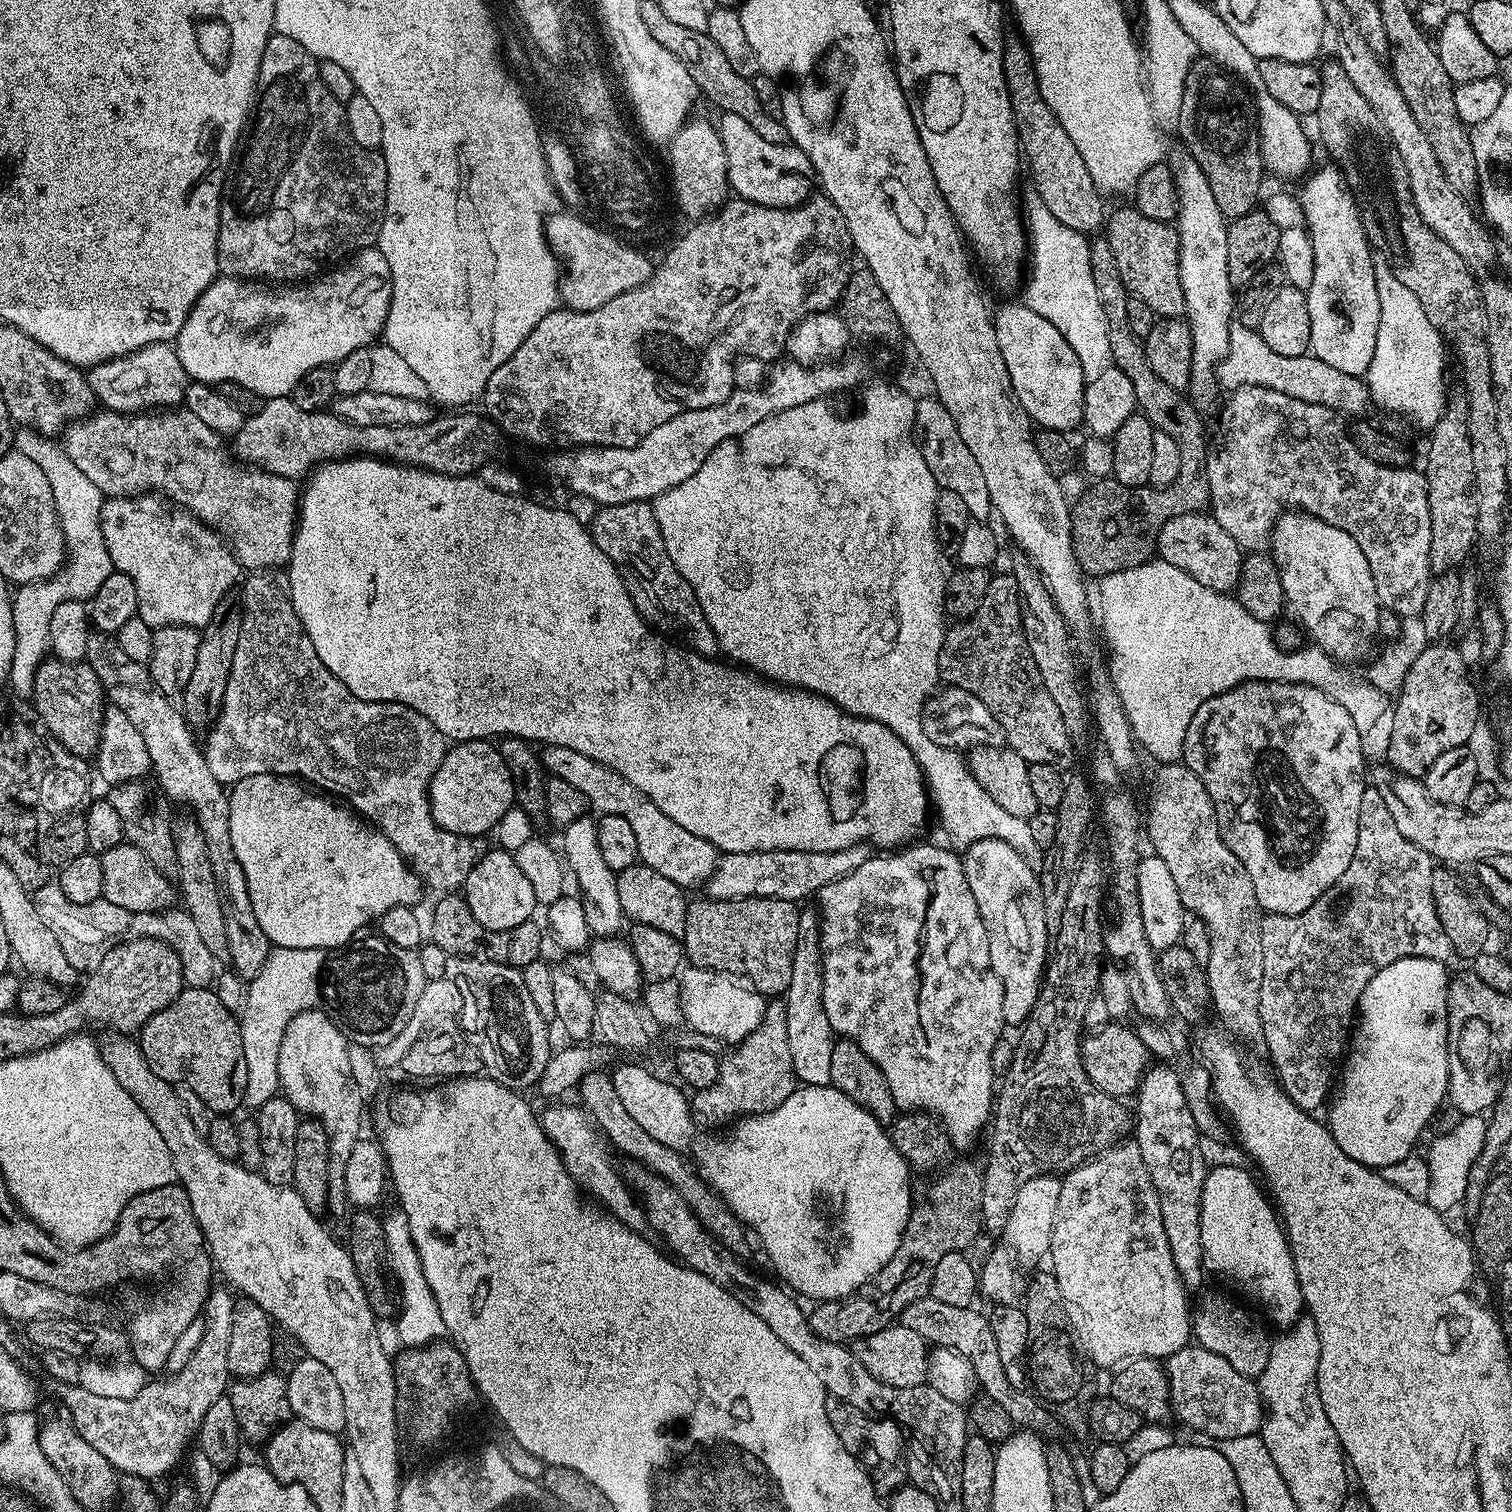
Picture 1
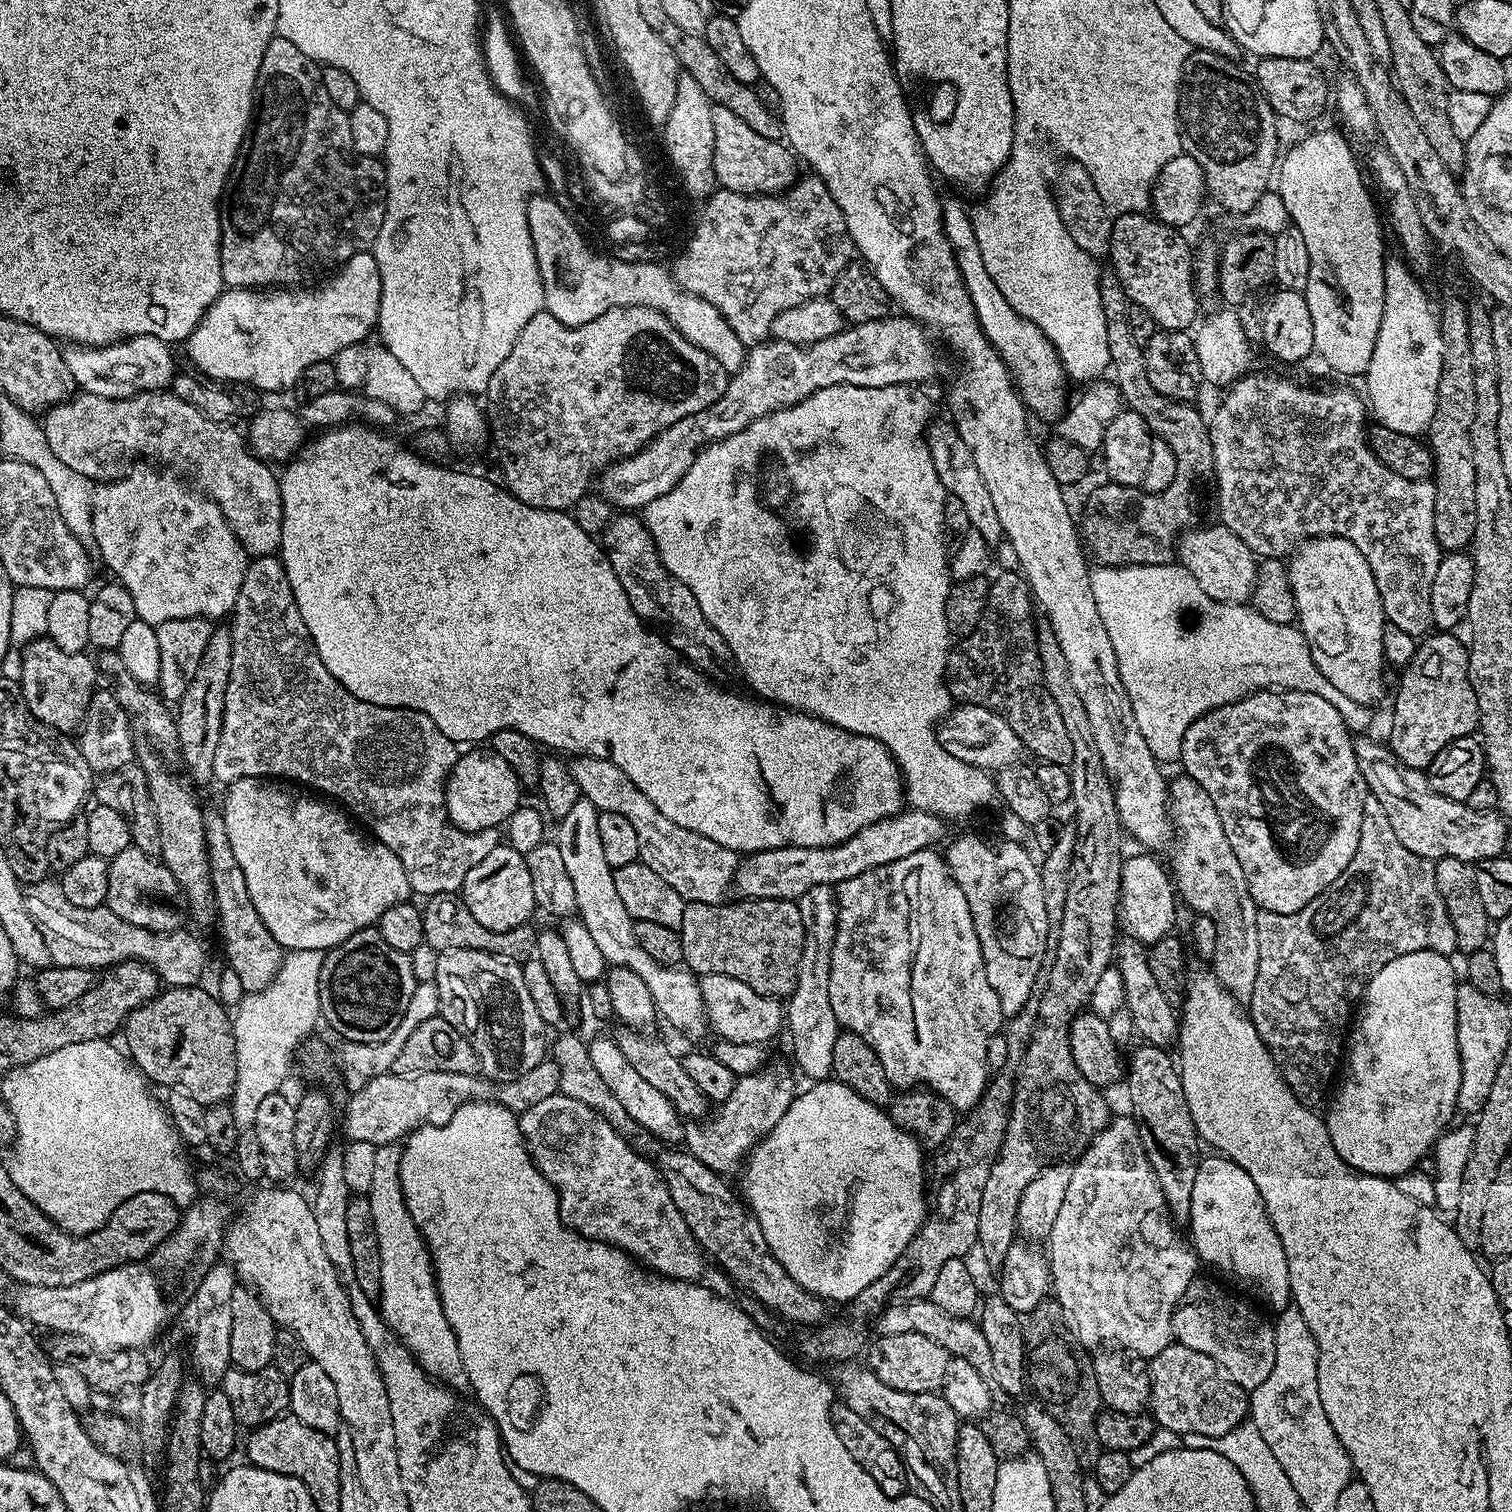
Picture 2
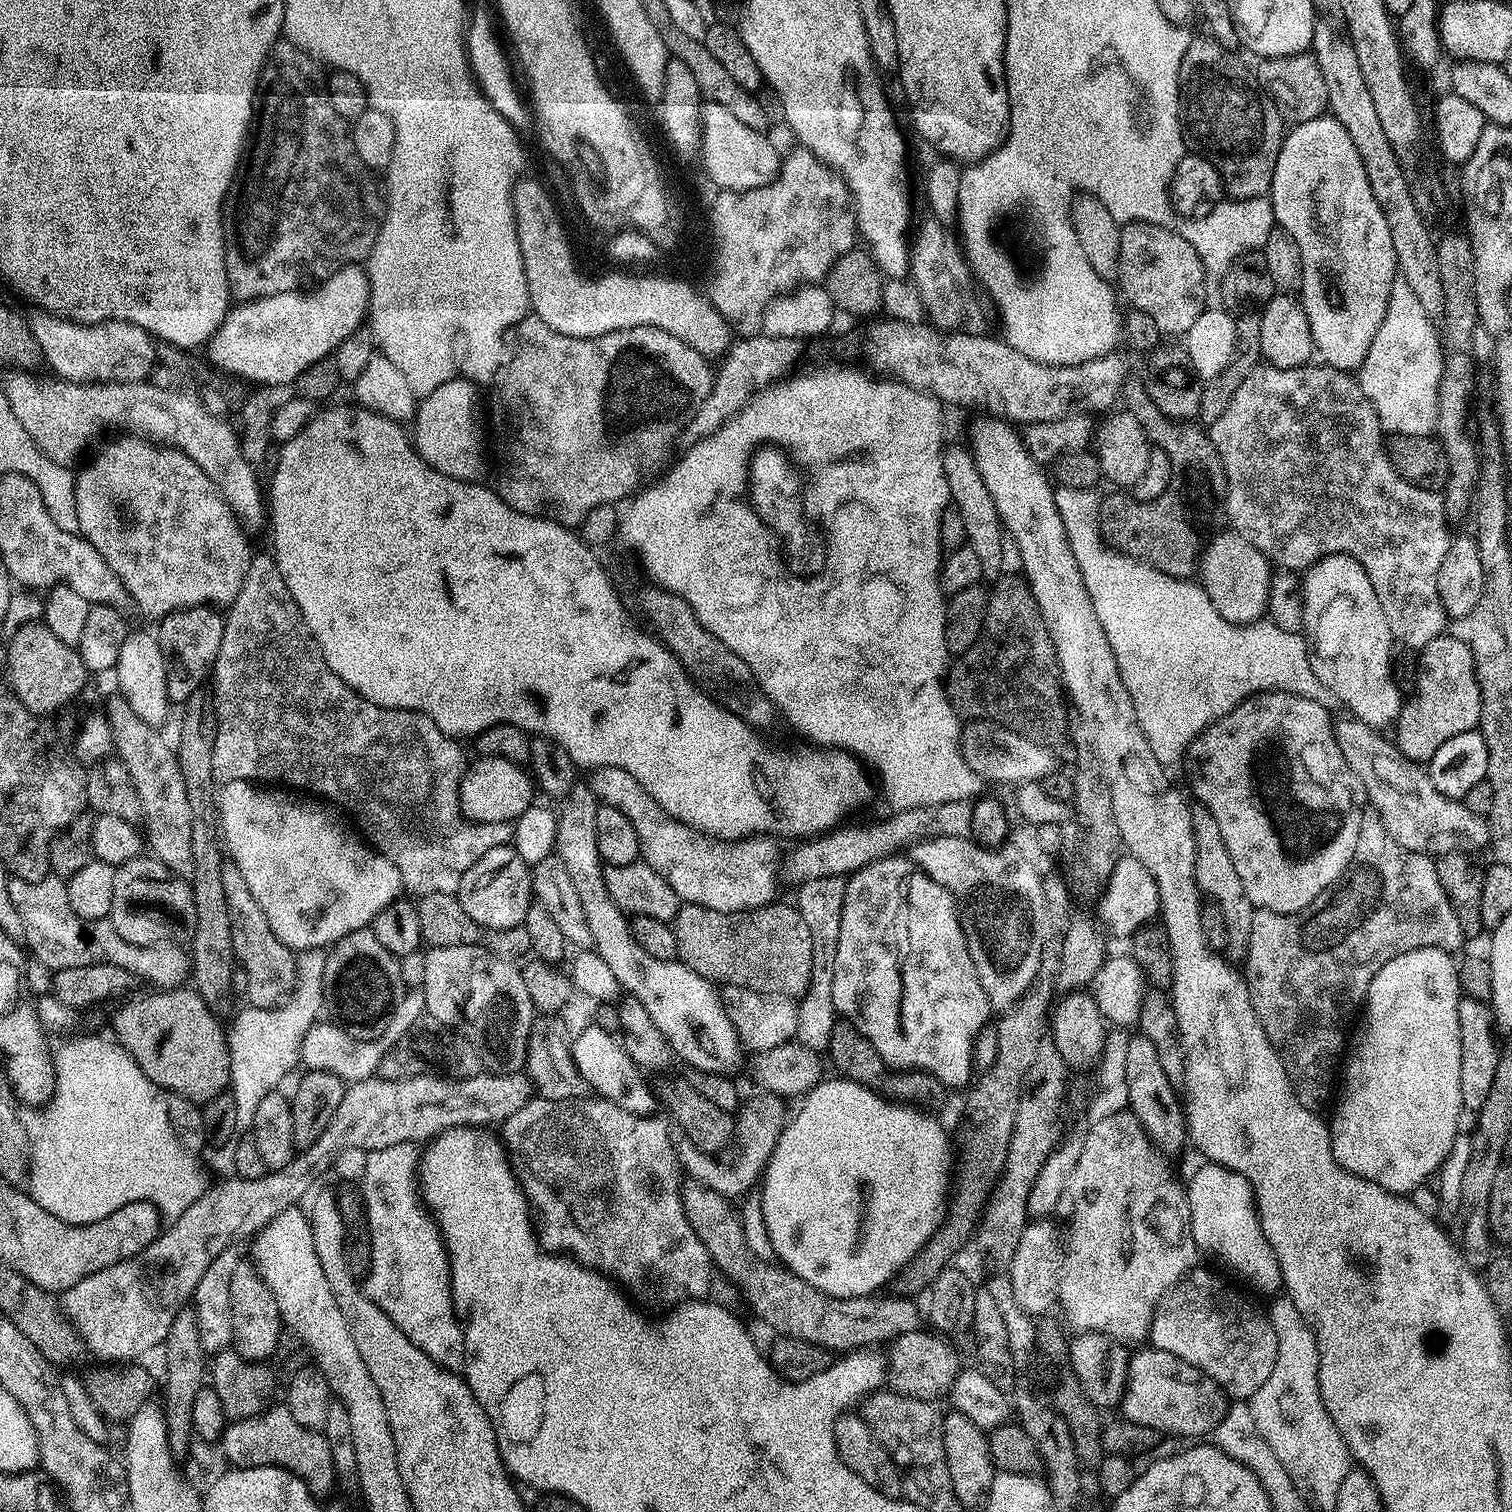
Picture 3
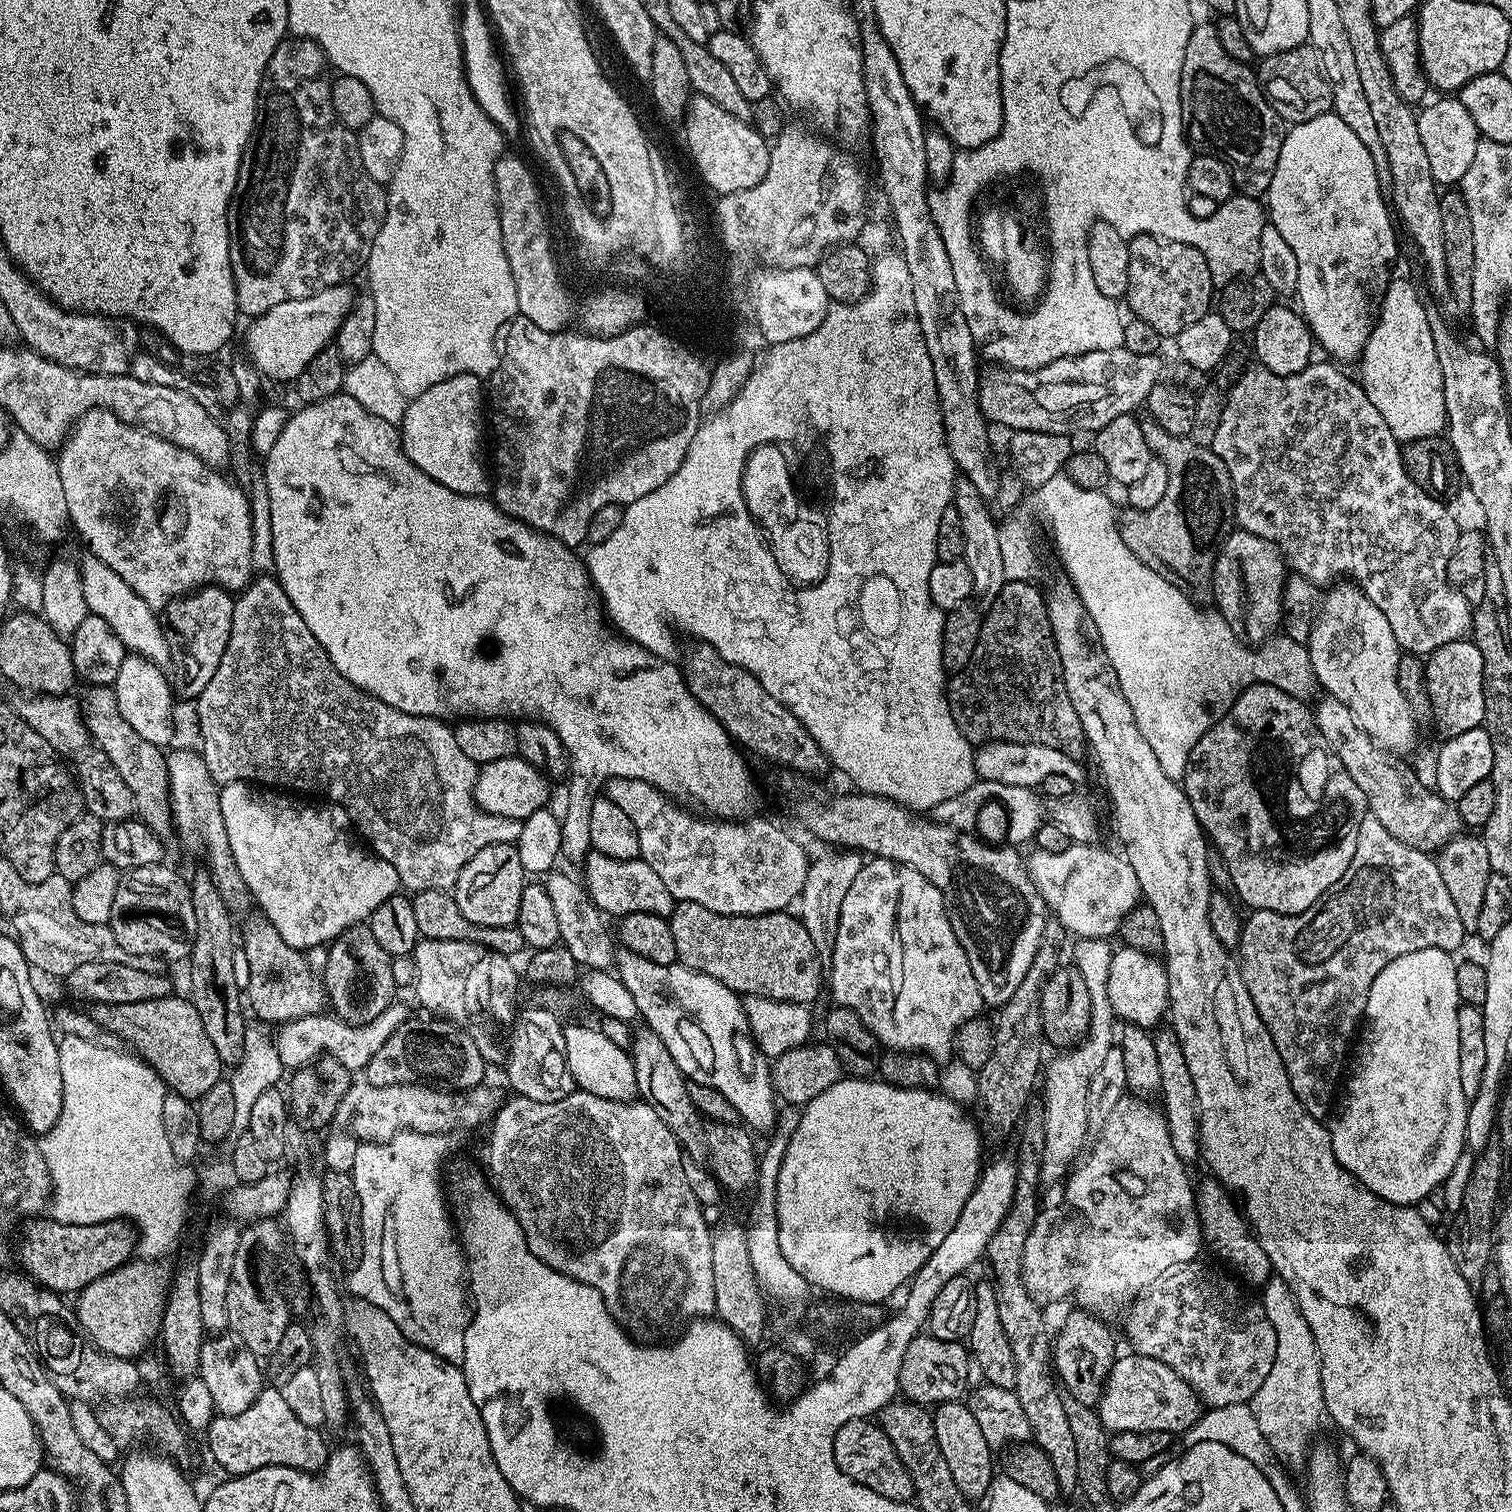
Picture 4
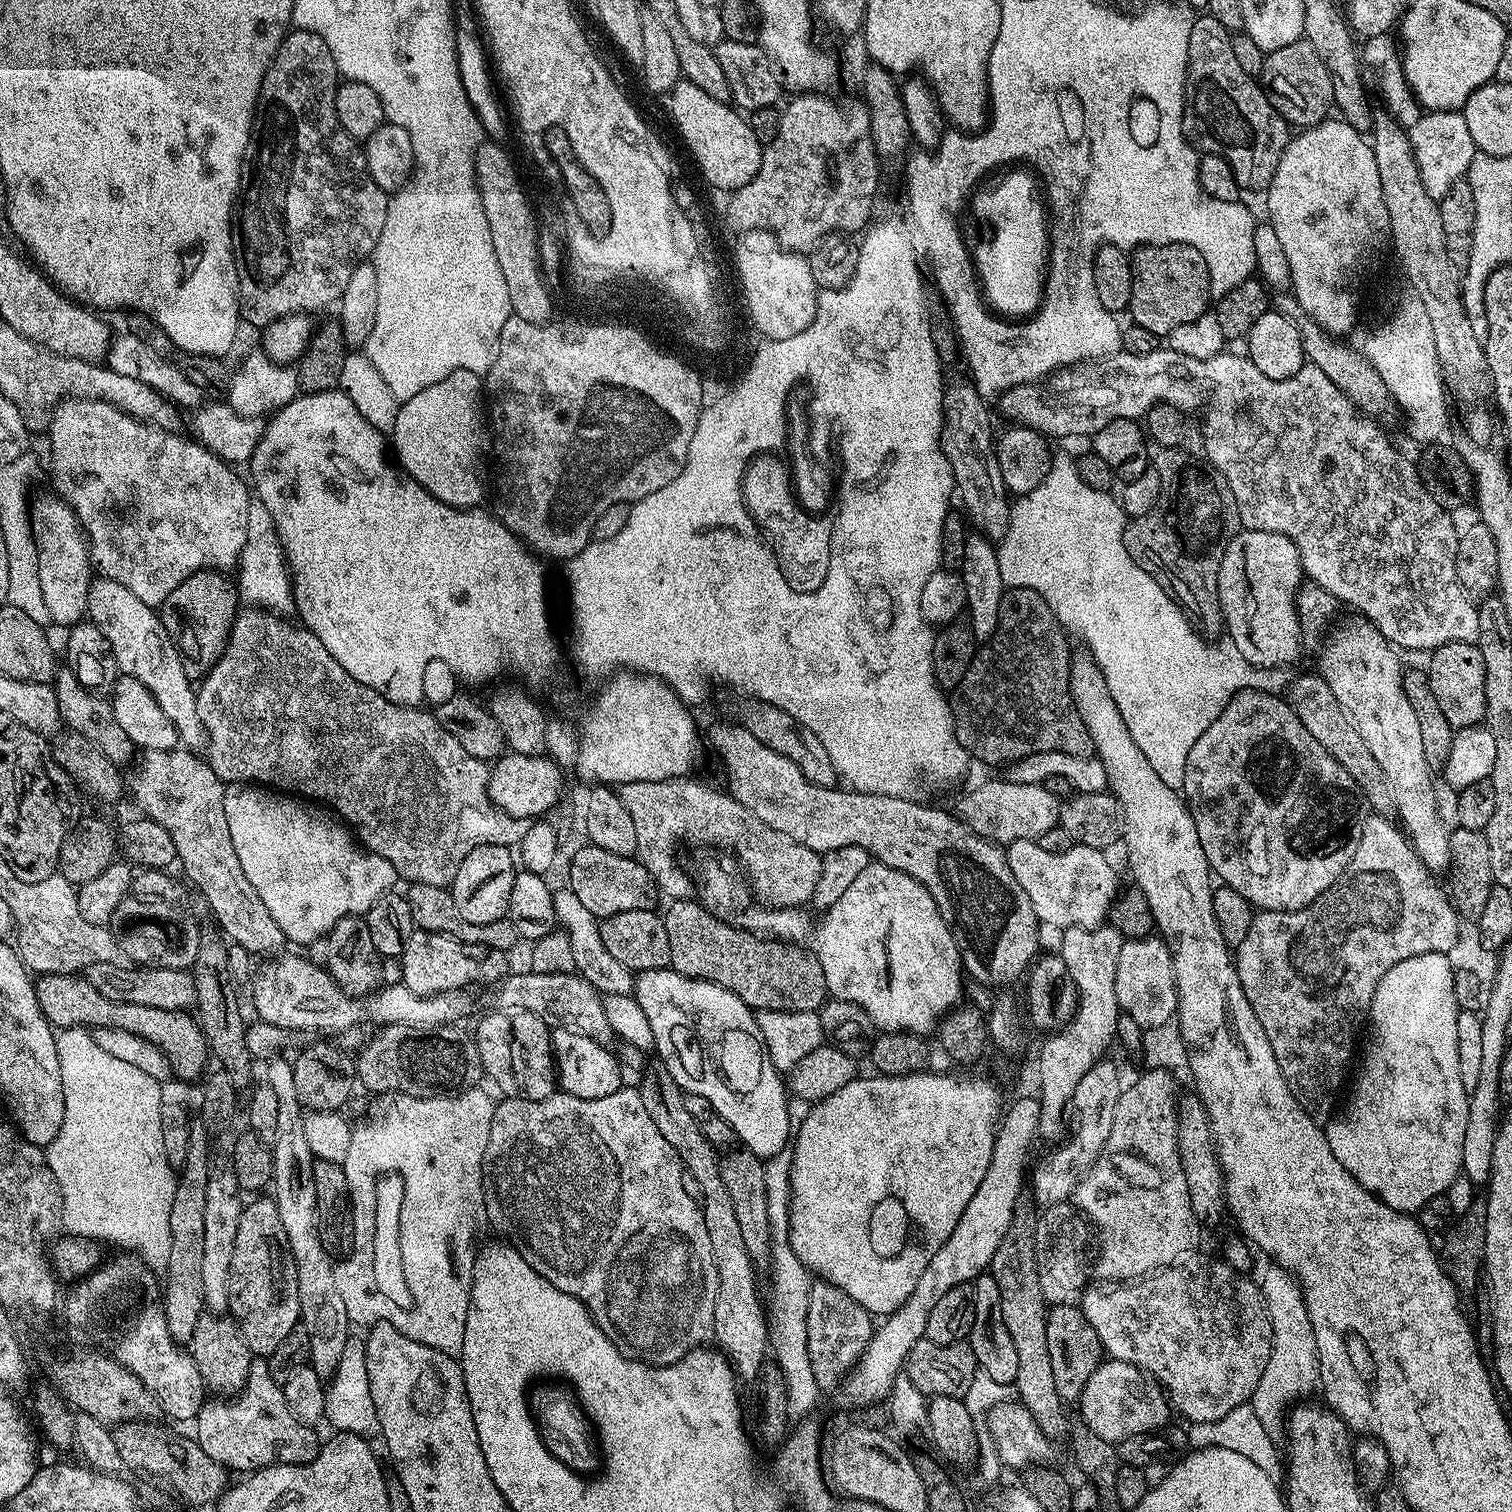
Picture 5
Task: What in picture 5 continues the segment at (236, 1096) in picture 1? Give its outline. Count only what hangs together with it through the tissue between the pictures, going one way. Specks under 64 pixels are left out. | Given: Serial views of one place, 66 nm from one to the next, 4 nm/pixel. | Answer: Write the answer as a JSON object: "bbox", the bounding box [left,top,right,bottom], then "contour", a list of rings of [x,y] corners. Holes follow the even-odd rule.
{"bbox":[34,972,210,1081],"contour":[[[50,972],[41,975],[34,985],[37,1004],[53,1029],[110,1027],[112,1030],[126,1030],[160,1047],[177,1077],[199,1081],[205,1075],[204,1067],[208,1060],[210,1062],[210,1051],[203,1030],[195,1019],[187,1020],[187,1015],[138,1006],[134,1002],[110,1002],[110,998],[102,998],[102,994],[98,994],[98,990],[94,990],[88,979],[80,974]]]}

